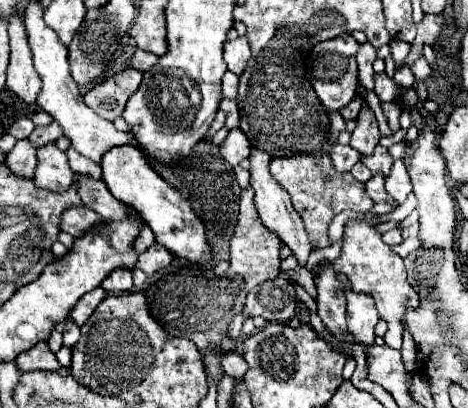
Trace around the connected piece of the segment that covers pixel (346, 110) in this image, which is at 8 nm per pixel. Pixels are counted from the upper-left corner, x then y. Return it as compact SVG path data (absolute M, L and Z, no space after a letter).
M357 95L357 97L355 97L347 107L343 107L339 113L341 113L341 117L343 117L345 121L349 121L349 119L357 119L361 107L363 107L363 99Z

